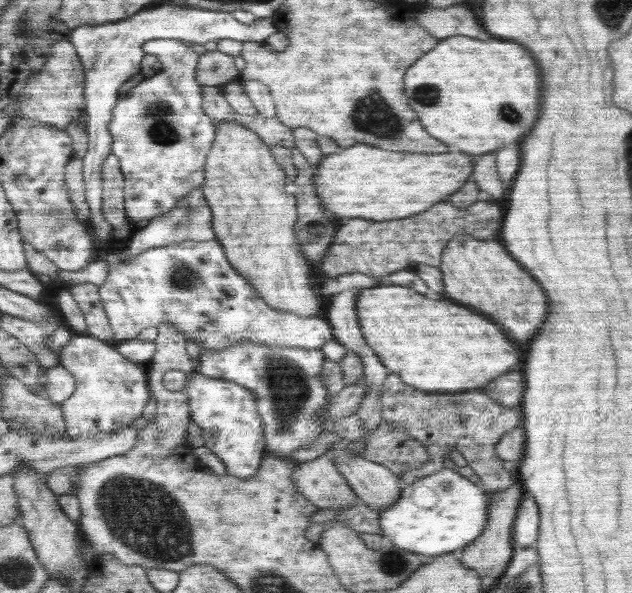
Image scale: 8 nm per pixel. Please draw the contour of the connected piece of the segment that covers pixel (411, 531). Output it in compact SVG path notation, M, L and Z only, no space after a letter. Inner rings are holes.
M444 467L412 485L402 488L398 501L380 510L379 536L397 550L437 556L460 552L484 533L492 495L454 471Z

